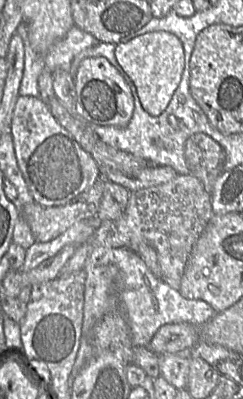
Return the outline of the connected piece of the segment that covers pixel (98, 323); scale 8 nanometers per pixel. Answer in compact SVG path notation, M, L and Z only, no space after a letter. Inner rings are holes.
M125 247L95 249L84 263L84 271L83 338L72 369L72 380L94 356L95 349L123 346L128 342L148 347L163 325L186 322L200 327L216 314L204 300L187 299L179 290L157 278L138 255Z

